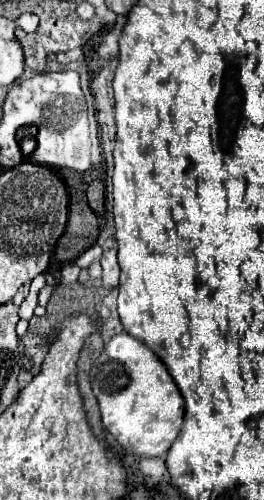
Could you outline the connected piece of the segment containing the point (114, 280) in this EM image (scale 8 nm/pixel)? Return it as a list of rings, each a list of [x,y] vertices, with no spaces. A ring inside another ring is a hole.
[[[112,247],[110,251],[104,251],[100,263],[102,263],[102,287],[106,291],[112,291],[114,287],[118,287],[118,275],[120,275],[120,267],[116,261],[116,249]]]

